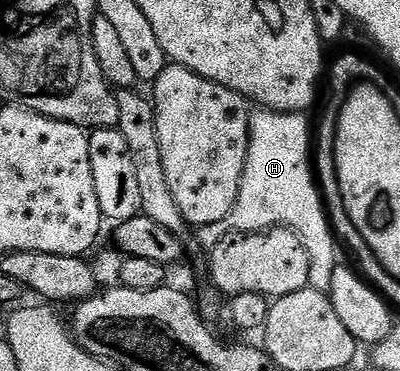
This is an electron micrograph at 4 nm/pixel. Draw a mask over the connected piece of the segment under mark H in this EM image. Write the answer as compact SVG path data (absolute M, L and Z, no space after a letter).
M261 107L251 112L248 155L236 203L223 221L201 226L197 233L203 250L209 251L231 233L249 235L268 229L290 229L308 251L309 288L326 293L332 275L340 267L339 246L312 168L312 125L306 119L306 113L275 113Z

